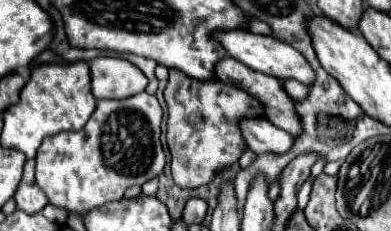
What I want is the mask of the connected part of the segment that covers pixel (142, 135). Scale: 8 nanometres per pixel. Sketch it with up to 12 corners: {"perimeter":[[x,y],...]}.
{"perimeter":[[141,92],[99,100],[49,136],[35,178],[87,214],[159,176],[163,110]]}

